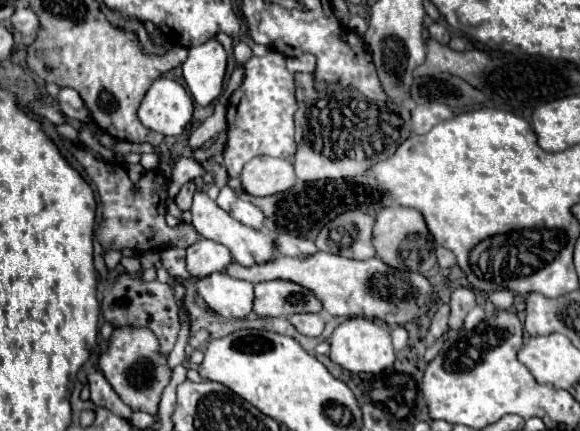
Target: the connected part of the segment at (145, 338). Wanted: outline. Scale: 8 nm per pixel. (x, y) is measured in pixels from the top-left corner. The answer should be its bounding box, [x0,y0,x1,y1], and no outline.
[98,328,172,414]

